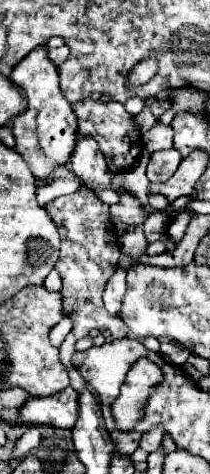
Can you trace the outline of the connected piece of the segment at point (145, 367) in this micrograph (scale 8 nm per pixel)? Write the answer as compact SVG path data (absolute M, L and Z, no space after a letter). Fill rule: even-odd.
M148 358L140 361L128 371L128 377L122 385L120 397L112 403L112 417L116 421L116 429L132 431L134 425L142 419L148 395L152 387L163 381L163 372Z

